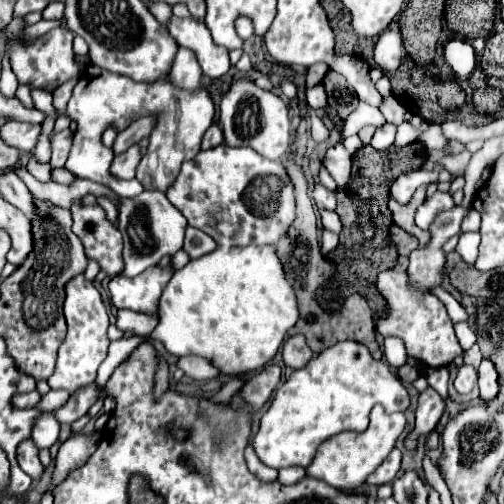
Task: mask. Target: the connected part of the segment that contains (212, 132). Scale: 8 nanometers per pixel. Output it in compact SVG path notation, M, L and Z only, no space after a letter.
M212 124L212 126L206 130L204 138L202 138L202 150L214 148L214 146L218 146L218 144L222 144L222 142L224 142L224 134L222 134L222 128L220 128L218 124Z

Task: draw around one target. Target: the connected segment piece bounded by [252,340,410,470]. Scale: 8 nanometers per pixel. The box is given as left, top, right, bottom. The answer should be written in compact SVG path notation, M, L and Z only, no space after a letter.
M354 340L338 342L338 344L330 346L328 350L322 350L318 356L314 356L304 368L294 370L292 376L276 390L276 396L274 396L268 412L260 420L260 430L254 436L252 446L258 454L258 458L270 468L280 470L280 468L294 466L294 464L306 468L312 462L316 448L324 440L328 440L344 430L358 432L358 434L364 432L368 426L368 414L376 404L382 404L386 414L408 410L410 396L408 396L406 388L402 386L398 372L394 368L390 368L390 364L386 360L374 360L370 356L368 348L362 346L360 342L354 342Z

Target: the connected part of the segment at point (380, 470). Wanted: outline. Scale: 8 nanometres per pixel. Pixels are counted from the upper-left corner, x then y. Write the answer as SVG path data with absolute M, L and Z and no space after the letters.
M394 448L394 450L388 454L388 458L376 468L376 472L370 474L370 478L368 478L366 482L368 482L368 484L376 484L376 486L392 482L392 480L396 478L398 470L400 470L400 456L402 456L400 450Z

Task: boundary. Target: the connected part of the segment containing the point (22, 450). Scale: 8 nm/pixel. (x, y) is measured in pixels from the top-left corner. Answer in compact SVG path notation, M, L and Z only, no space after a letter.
M26 440L20 444L18 448L18 464L20 468L32 478L32 480L40 480L42 478L42 472L44 472L44 466L38 458L38 448L34 446L32 440Z

